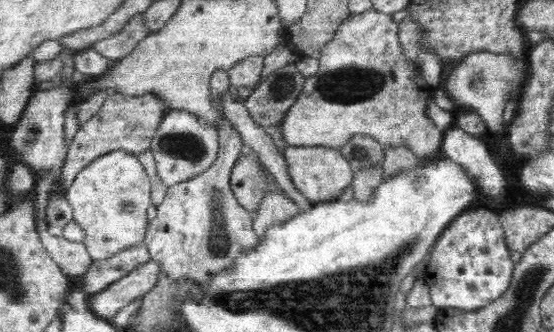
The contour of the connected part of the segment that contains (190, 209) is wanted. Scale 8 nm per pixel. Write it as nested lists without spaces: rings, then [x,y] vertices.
[[[217,70],[211,74],[209,89],[212,101],[222,113],[222,121],[217,129],[220,145],[217,160],[205,173],[168,188],[163,201],[156,206],[157,215],[150,222],[144,239],[151,261],[159,262],[161,271],[167,277],[175,281],[185,278],[201,289],[215,274],[233,269],[239,251],[258,246],[260,241],[253,228],[253,213],[237,201],[230,184],[231,173],[242,157],[245,145],[233,123],[227,121],[223,114],[221,99],[225,93],[229,93],[229,85],[227,70]]]

